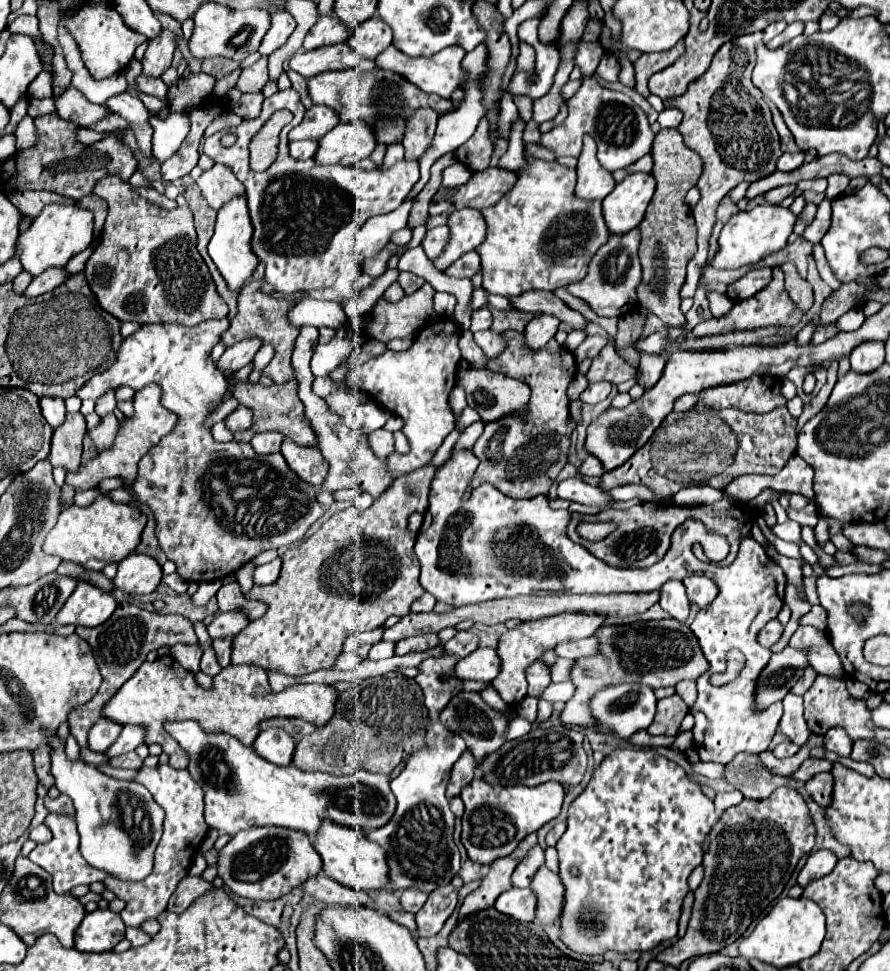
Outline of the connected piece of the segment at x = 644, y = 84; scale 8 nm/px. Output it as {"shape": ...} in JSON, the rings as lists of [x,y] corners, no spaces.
{"shape":[[[680,40],[672,50],[666,52],[650,52],[650,54],[642,54],[636,62],[633,63],[635,71],[635,87],[634,89],[644,97],[649,96],[648,81],[650,77],[670,66],[684,54],[684,40]]]}

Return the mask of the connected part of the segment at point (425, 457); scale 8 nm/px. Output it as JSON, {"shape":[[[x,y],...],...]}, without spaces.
{"shape":[[[440,318],[438,322],[430,322],[424,330],[418,332],[414,344],[404,352],[386,350],[382,356],[376,356],[362,366],[350,368],[346,380],[350,386],[366,390],[374,400],[386,406],[392,414],[400,416],[404,426],[402,434],[408,438],[410,452],[398,454],[392,452],[386,456],[384,468],[390,478],[398,478],[408,474],[420,466],[426,466],[436,450],[442,446],[444,438],[454,430],[456,418],[448,406],[448,394],[456,384],[456,370],[460,362],[460,348],[458,348],[460,328],[450,318]]]}

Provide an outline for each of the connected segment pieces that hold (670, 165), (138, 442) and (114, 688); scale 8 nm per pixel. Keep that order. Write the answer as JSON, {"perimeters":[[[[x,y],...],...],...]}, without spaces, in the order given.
{"perimeters":[[[[662,128],[652,146],[656,192],[648,204],[646,216],[640,224],[642,244],[640,244],[640,262],[642,262],[642,282],[638,286],[638,302],[642,308],[656,314],[664,324],[684,328],[687,321],[680,312],[680,288],[686,280],[686,266],[696,254],[696,224],[692,210],[684,204],[688,188],[696,186],[702,174],[702,158],[684,146],[682,136],[676,128]]],[[[150,384],[150,386],[142,388],[138,392],[138,400],[134,402],[134,418],[128,418],[124,422],[124,426],[120,426],[118,436],[116,436],[112,448],[100,452],[100,456],[90,460],[86,466],[80,466],[80,470],[76,474],[66,474],[66,484],[72,486],[76,492],[94,488],[102,478],[112,478],[112,476],[122,476],[126,484],[132,484],[134,478],[136,478],[138,462],[142,460],[142,456],[152,446],[156,446],[164,436],[168,436],[174,430],[176,422],[178,422],[178,416],[174,412],[166,410],[160,404],[160,390],[158,390],[158,386]]],[[[122,602],[116,612],[114,618],[110,618],[110,622],[104,622],[102,626],[96,628],[76,628],[76,634],[80,638],[84,638],[92,650],[94,650],[94,658],[98,662],[100,674],[102,674],[102,686],[96,692],[96,696],[78,706],[78,710],[70,712],[68,724],[70,724],[70,732],[72,736],[78,740],[80,744],[80,758],[84,758],[84,762],[88,762],[90,766],[100,766],[100,764],[110,764],[110,758],[104,756],[104,752],[92,752],[88,750],[88,732],[90,726],[96,724],[102,718],[102,708],[104,704],[120,690],[120,686],[138,670],[138,666],[146,660],[146,654],[150,650],[158,650],[160,646],[174,646],[178,642],[182,644],[198,644],[198,636],[194,632],[194,626],[188,618],[184,616],[176,616],[176,614],[158,614],[158,612],[146,612],[130,602]]]]}

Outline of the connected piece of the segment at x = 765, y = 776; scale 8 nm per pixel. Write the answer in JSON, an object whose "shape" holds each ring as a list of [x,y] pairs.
{"shape":[[[738,754],[734,760],[730,760],[724,766],[724,778],[746,798],[754,800],[768,798],[768,794],[772,794],[780,786],[788,786],[794,790],[804,786],[804,782],[800,780],[770,774],[754,754]]]}

